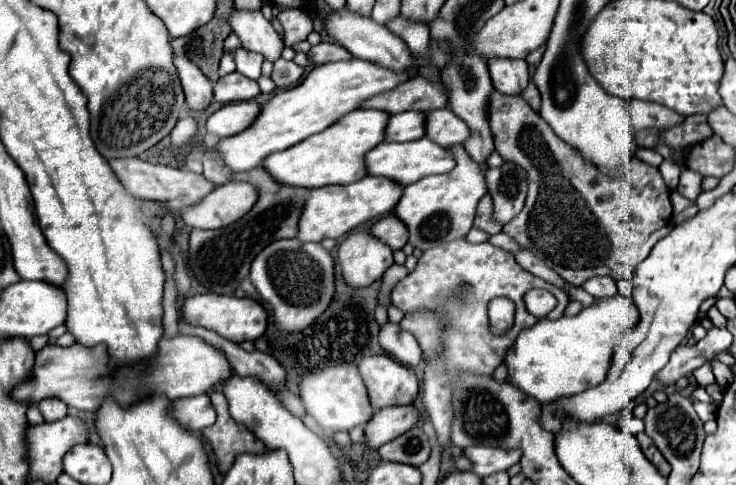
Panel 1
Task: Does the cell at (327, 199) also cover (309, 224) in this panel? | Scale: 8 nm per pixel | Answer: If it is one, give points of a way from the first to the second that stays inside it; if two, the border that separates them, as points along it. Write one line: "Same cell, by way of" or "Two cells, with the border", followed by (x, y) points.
Same cell, by way of (325, 215)

